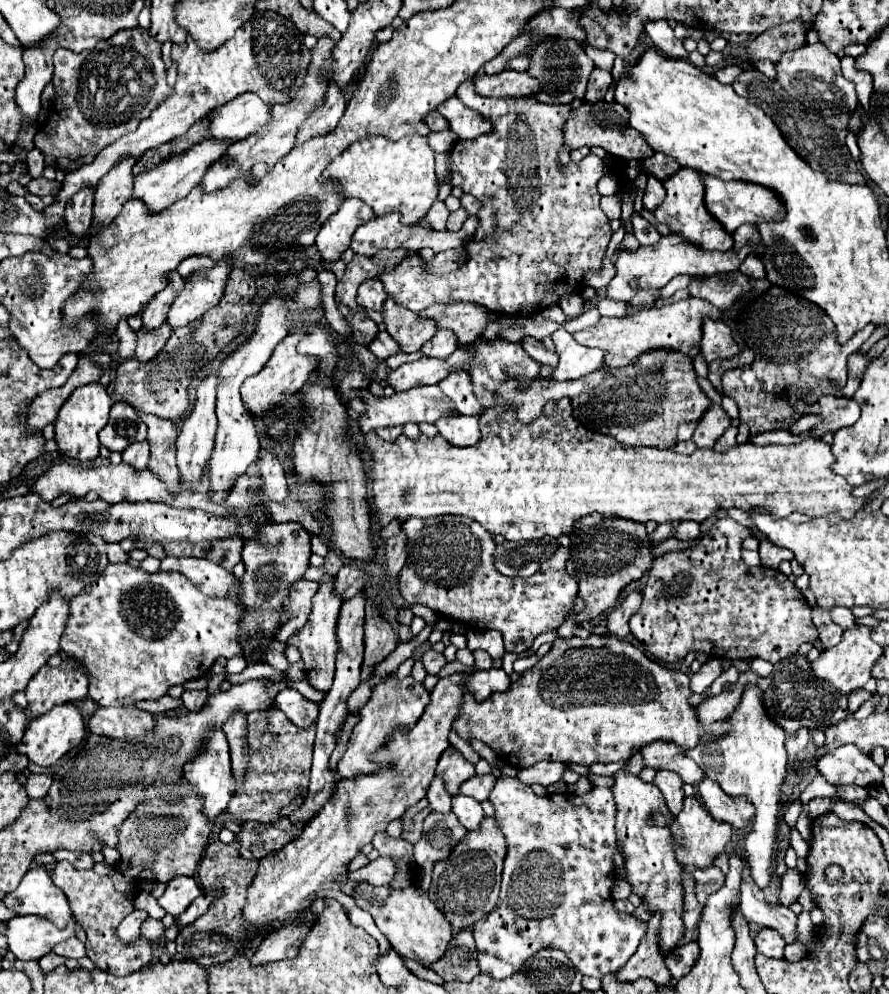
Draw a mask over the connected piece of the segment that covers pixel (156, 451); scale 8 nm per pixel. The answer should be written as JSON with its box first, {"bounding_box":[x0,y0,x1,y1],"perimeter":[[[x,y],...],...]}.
{"bounding_box":[138,411,180,493],"perimeter":[[[138,411],[138,417],[146,423],[148,427],[148,437],[146,441],[150,443],[150,461],[148,467],[170,487],[170,493],[178,493],[180,489],[180,475],[176,467],[176,429],[172,421],[166,421],[156,415],[146,415],[144,411]]]}

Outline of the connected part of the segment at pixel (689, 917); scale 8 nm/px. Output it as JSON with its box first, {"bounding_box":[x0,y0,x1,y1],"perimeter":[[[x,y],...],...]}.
{"bounding_box":[681,865,702,945],"perimeter":[[[684,865],[682,867],[682,877],[684,877],[684,925],[686,925],[686,937],[683,937],[681,945],[689,943],[694,939],[694,929],[700,921],[702,915],[702,905],[696,903],[694,899],[694,877],[686,873]]]}

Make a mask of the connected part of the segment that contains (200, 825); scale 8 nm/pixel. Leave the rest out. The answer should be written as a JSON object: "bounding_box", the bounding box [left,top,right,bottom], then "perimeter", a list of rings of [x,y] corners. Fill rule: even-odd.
{"bounding_box":[50,769,210,975],"perimeter":[[[170,769],[160,781],[168,785],[154,785],[154,791],[146,791],[144,803],[140,803],[122,823],[118,831],[120,861],[108,875],[98,875],[92,869],[77,870],[67,861],[56,862],[50,873],[54,885],[64,891],[74,919],[78,919],[88,935],[84,943],[86,957],[106,973],[130,975],[132,971],[150,965],[154,959],[152,943],[146,937],[138,937],[130,943],[124,943],[118,937],[118,925],[134,911],[134,899],[142,893],[140,881],[168,883],[178,875],[192,877],[206,853],[210,823],[206,823],[206,815],[202,815],[202,799],[198,799],[198,791],[184,781],[182,771]],[[178,779],[180,785],[176,785]]]}

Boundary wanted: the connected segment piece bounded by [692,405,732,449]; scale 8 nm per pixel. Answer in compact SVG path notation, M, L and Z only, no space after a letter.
M712 405L706 415L698 421L698 427L692 435L692 441L696 443L698 449L706 449L706 447L714 447L714 443L720 439L720 435L724 435L724 431L730 427L730 417L726 415L726 411L718 405Z

